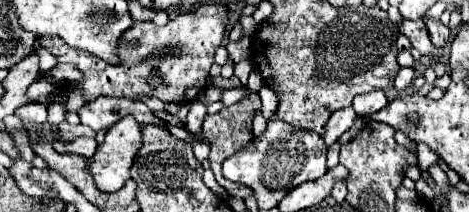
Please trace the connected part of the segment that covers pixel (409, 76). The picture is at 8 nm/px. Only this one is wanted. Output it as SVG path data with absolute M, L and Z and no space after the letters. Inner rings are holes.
M399 68L395 76L395 88L397 90L407 90L415 80L415 70L413 68Z

